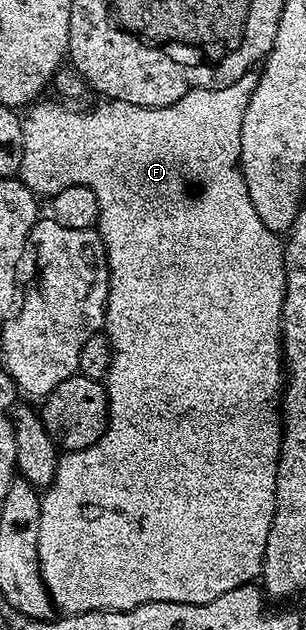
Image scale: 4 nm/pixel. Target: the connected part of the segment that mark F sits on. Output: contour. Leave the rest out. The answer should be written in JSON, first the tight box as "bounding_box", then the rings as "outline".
{"bounding_box":[18,72,286,614],"outline":[[[247,72],[238,82],[230,82],[225,88],[206,90],[199,88],[190,94],[183,96],[178,102],[174,102],[165,108],[143,108],[126,102],[108,100],[100,102],[97,108],[67,108],[64,104],[40,104],[36,102],[27,109],[28,117],[23,117],[22,123],[22,162],[18,173],[19,179],[25,182],[41,180],[42,183],[52,183],[52,186],[90,186],[98,197],[100,213],[96,219],[96,228],[99,231],[104,249],[108,255],[108,309],[104,312],[103,331],[106,333],[112,347],[112,361],[108,367],[108,375],[103,381],[104,389],[108,391],[108,428],[94,442],[94,446],[83,448],[77,452],[64,452],[58,462],[58,470],[54,474],[54,482],[49,484],[40,498],[40,521],[38,522],[38,558],[40,559],[40,573],[44,579],[44,585],[52,595],[53,605],[61,608],[61,613],[75,614],[77,612],[129,612],[139,604],[150,602],[174,602],[175,604],[201,604],[202,602],[214,602],[226,594],[226,590],[234,590],[243,584],[251,584],[261,575],[266,554],[266,538],[270,538],[270,526],[274,522],[274,510],[276,509],[276,471],[280,461],[280,434],[282,424],[278,416],[278,401],[282,396],[282,385],[286,379],[284,370],[284,358],[280,343],[280,319],[282,318],[282,306],[286,294],[286,274],[284,273],[284,244],[281,237],[271,232],[258,218],[258,210],[254,210],[254,202],[250,202],[244,175],[240,173],[240,131],[242,130],[242,118],[246,106],[250,102],[252,92],[256,88],[257,73]]]}

